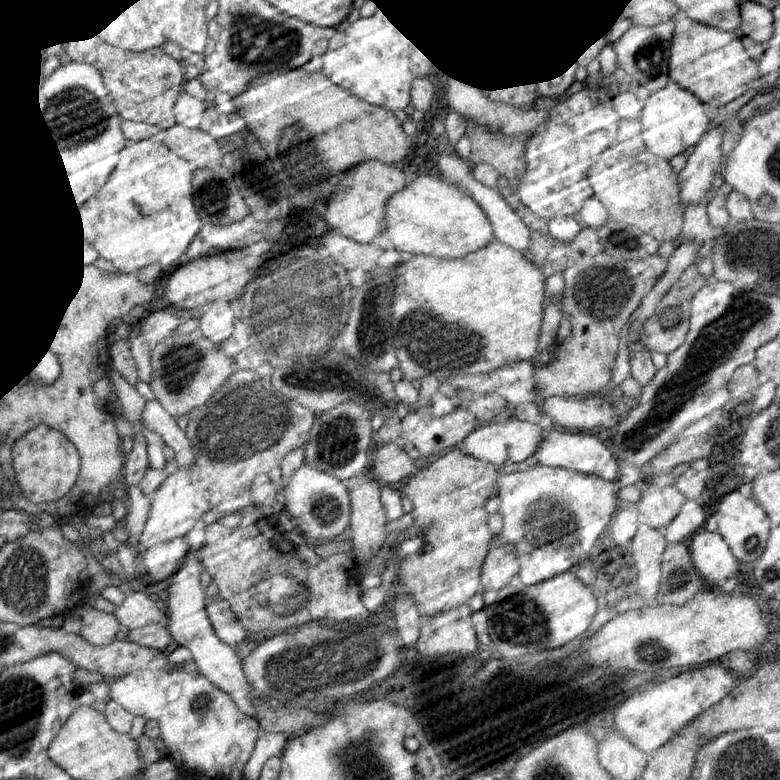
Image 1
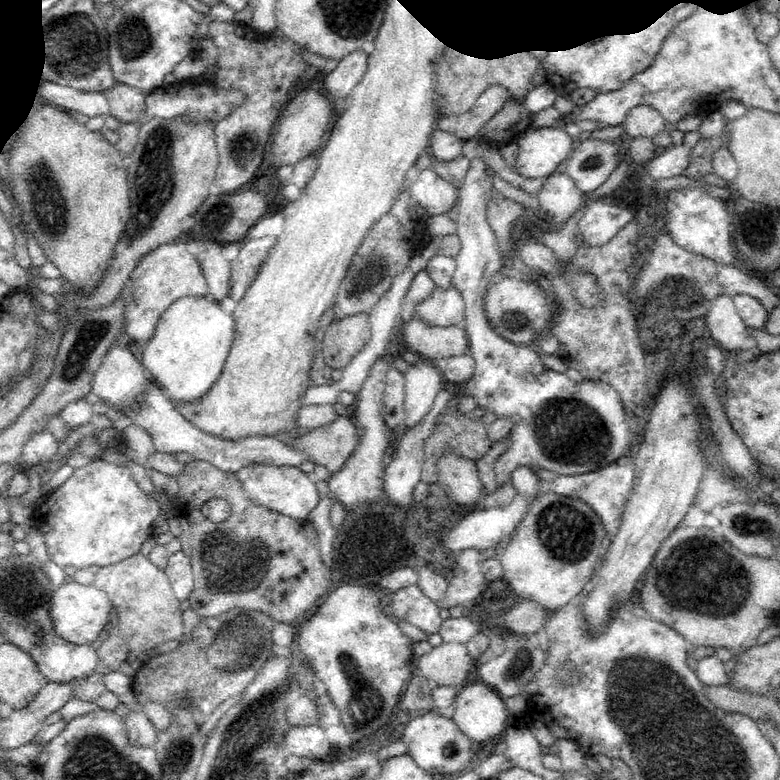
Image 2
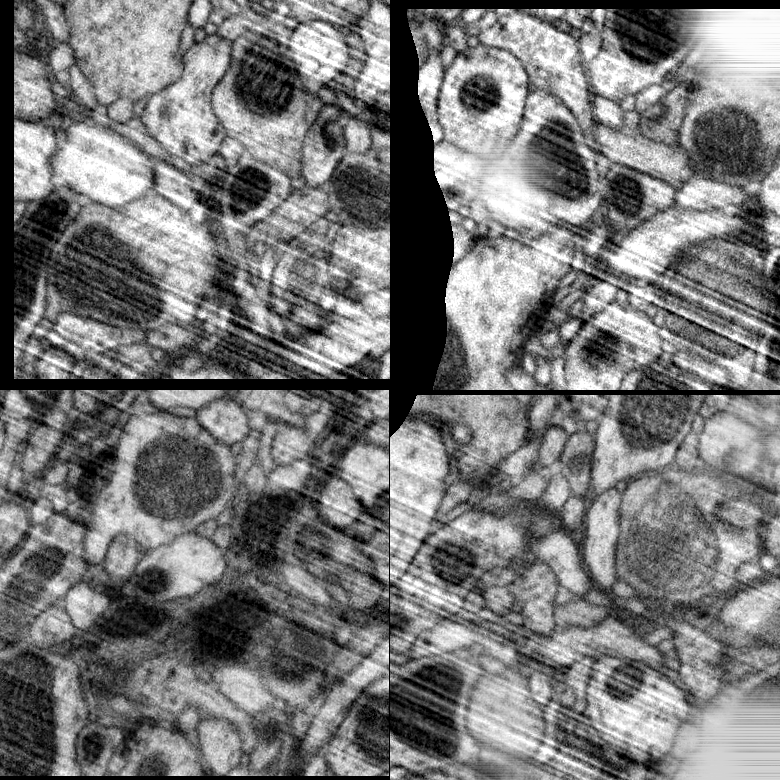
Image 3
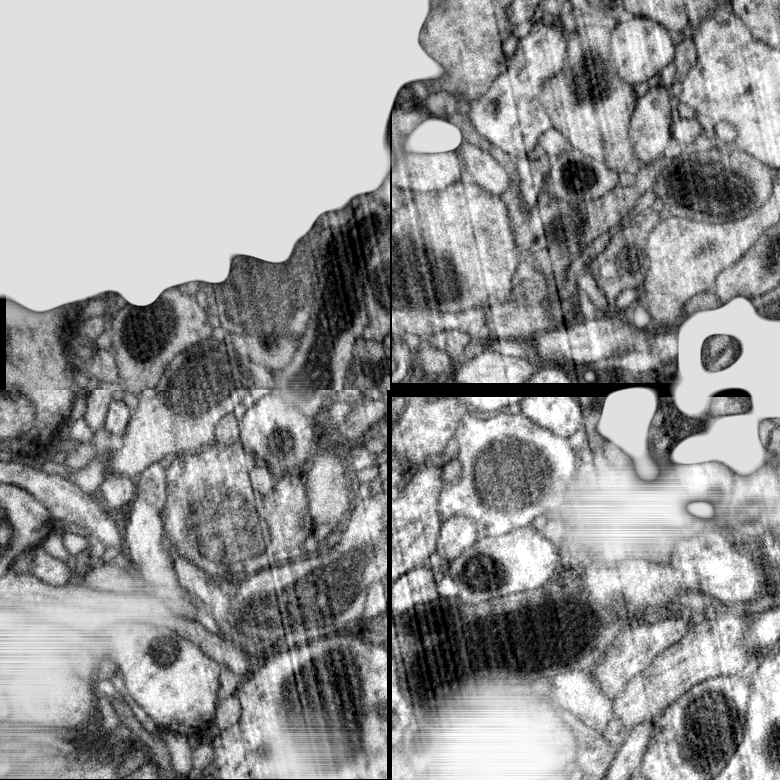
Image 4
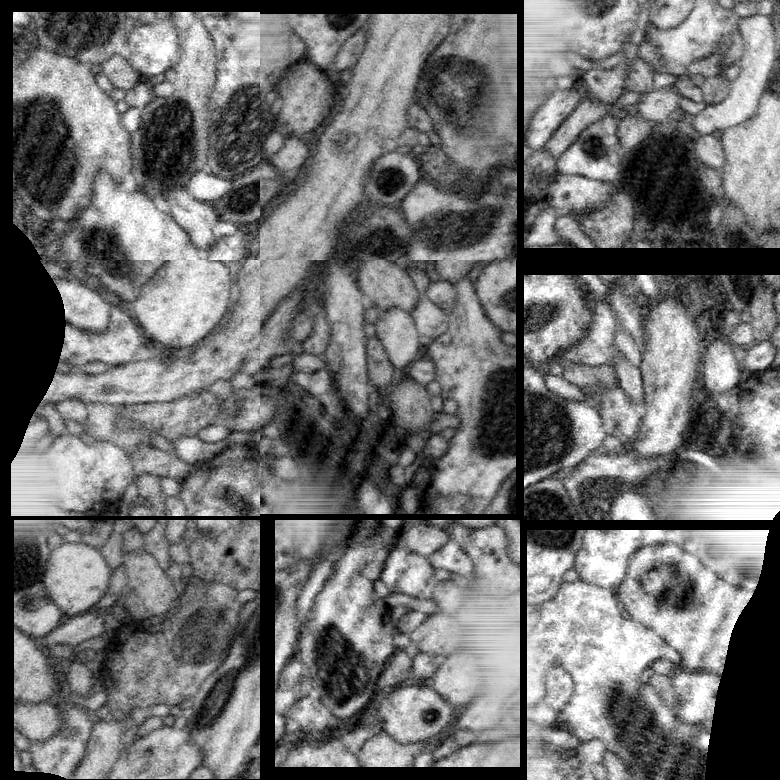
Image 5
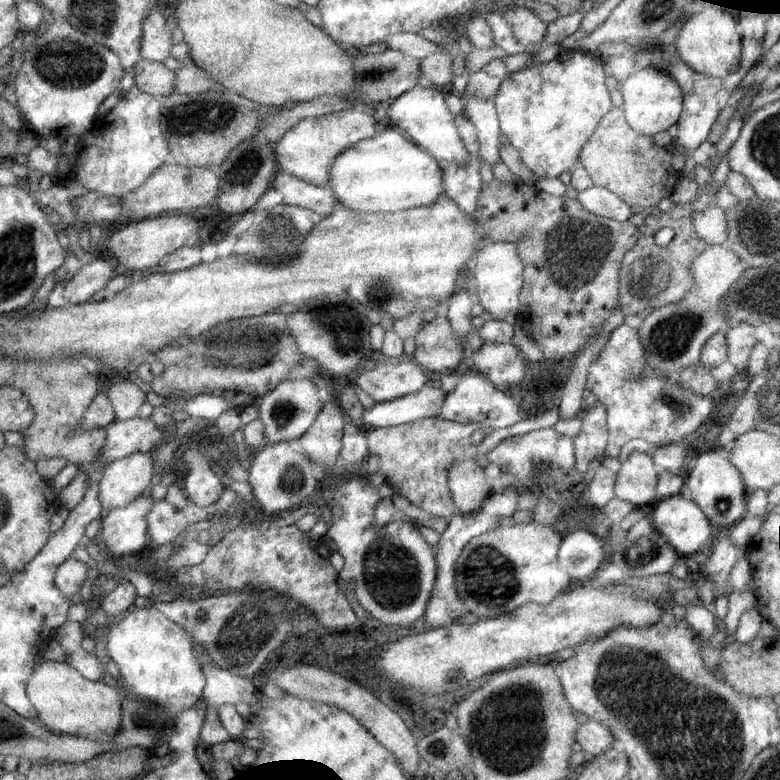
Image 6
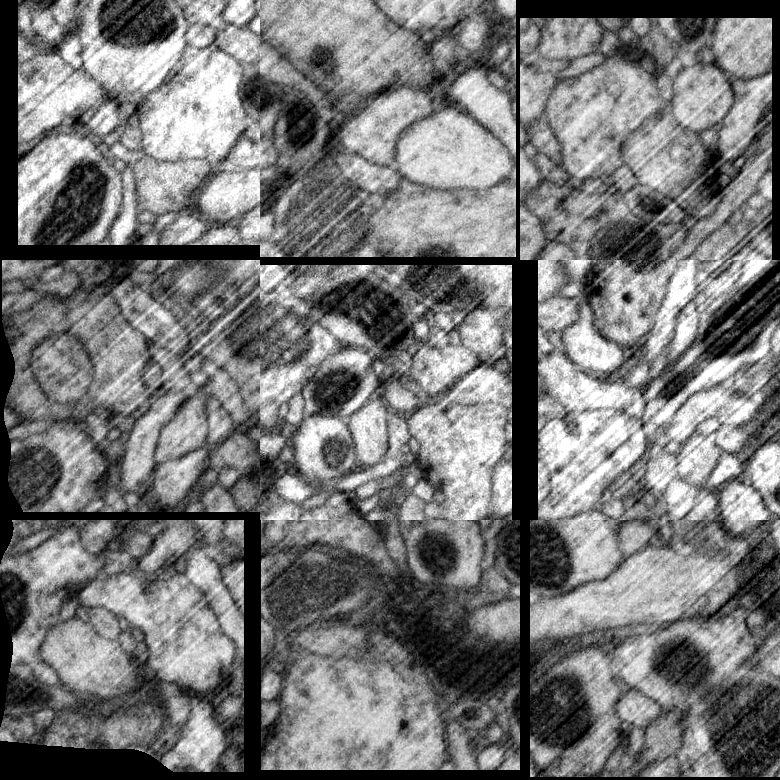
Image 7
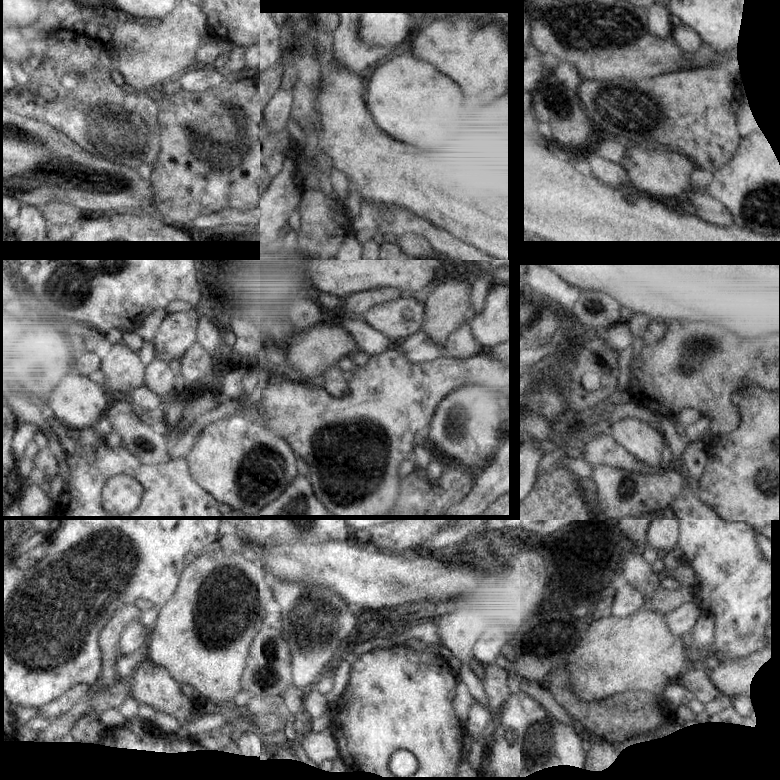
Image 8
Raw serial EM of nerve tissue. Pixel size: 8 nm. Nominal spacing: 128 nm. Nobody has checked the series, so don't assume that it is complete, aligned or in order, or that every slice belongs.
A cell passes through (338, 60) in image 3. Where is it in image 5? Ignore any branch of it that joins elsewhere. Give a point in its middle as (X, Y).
(77, 578)

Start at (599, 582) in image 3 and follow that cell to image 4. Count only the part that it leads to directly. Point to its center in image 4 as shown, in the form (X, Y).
(144, 536)

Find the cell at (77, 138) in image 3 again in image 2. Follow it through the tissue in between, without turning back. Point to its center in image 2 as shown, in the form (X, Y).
(191, 342)

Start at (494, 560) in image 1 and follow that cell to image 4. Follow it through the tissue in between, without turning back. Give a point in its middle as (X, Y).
(458, 534)

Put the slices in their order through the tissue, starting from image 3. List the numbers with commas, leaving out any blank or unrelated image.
3, 4, 1, 7, 6, 2, 8, 5

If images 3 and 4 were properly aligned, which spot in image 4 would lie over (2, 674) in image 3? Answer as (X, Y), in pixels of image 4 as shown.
(319, 658)

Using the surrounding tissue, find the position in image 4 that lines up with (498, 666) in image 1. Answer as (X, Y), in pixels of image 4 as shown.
(466, 616)

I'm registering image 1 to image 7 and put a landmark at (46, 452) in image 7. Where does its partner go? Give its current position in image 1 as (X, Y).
(33, 553)

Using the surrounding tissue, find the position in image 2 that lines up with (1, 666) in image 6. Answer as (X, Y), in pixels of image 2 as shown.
(736, 66)

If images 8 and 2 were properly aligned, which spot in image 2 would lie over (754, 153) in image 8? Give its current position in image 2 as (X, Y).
(299, 20)

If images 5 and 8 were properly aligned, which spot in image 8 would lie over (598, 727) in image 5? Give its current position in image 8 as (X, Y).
(70, 544)

